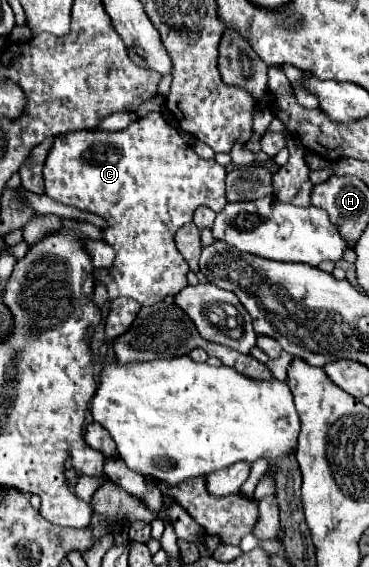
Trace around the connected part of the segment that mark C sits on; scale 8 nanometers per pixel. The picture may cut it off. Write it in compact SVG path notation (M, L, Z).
M155 111L115 133L81 129L57 135L45 161L43 177L45 193L49 197L65 205L97 213L109 221L109 229L103 231L103 241L115 249L117 257L109 269L95 271L95 281L103 281L107 285L111 299L131 297L143 307L155 305L187 287L189 265L175 249L175 231L185 223L191 223L197 207L205 205L219 213L227 205L225 167L221 167L215 159L201 159L185 141L181 131Z

